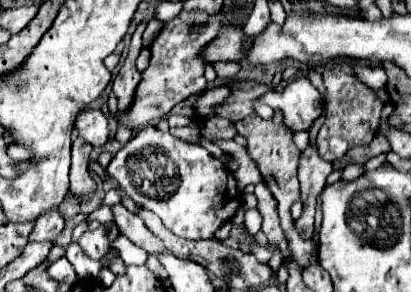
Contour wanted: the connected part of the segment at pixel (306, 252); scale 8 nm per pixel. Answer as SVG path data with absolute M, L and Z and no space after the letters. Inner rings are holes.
M277 109L275 117L271 121L261 119L259 115L251 115L245 117L243 121L237 121L237 131L247 139L247 151L253 157L253 161L257 163L265 185L269 187L269 191L273 193L275 201L277 201L277 209L279 209L279 219L281 219L281 227L283 233L289 241L289 247L293 251L295 261L303 267L309 259L309 255L315 251L315 245L307 239L301 239L295 225L293 225L293 217L291 217L291 203L299 201L299 181L297 181L297 161L299 161L299 149L293 145L291 141L291 131L283 127L283 115Z

